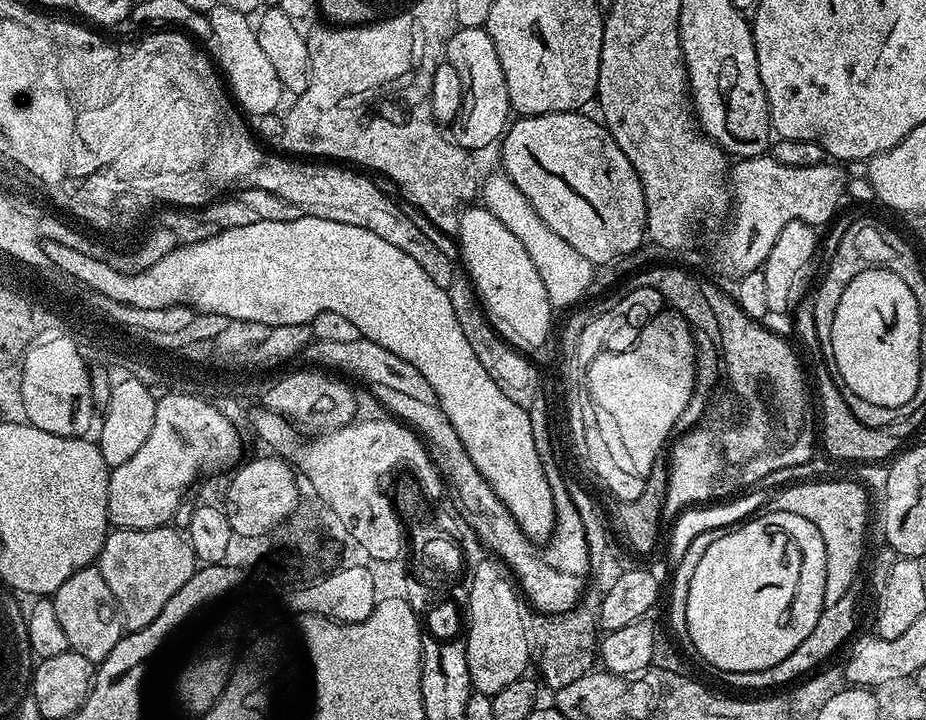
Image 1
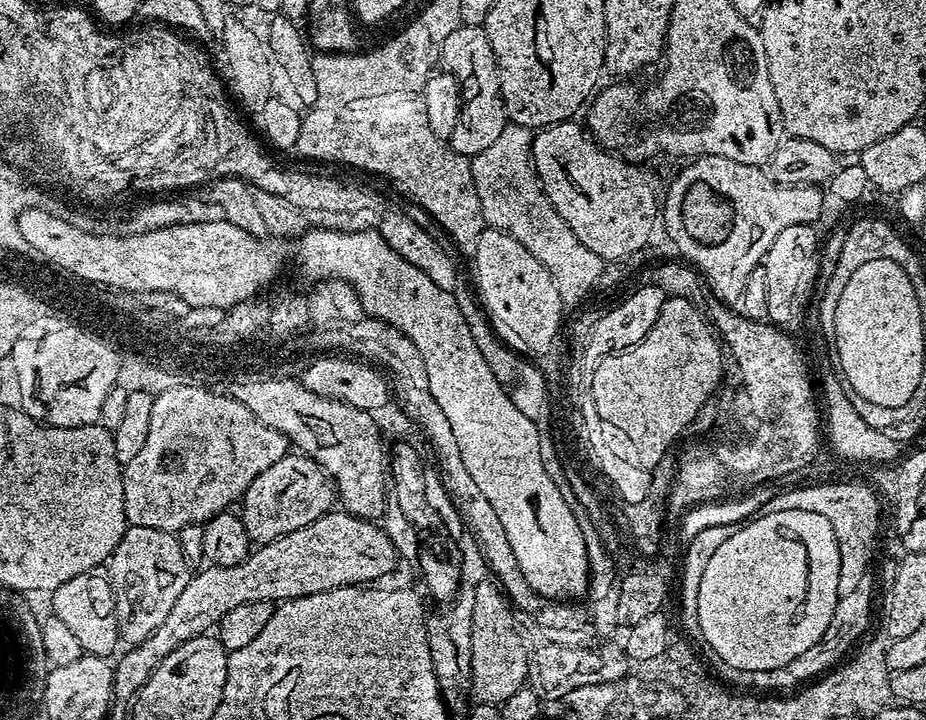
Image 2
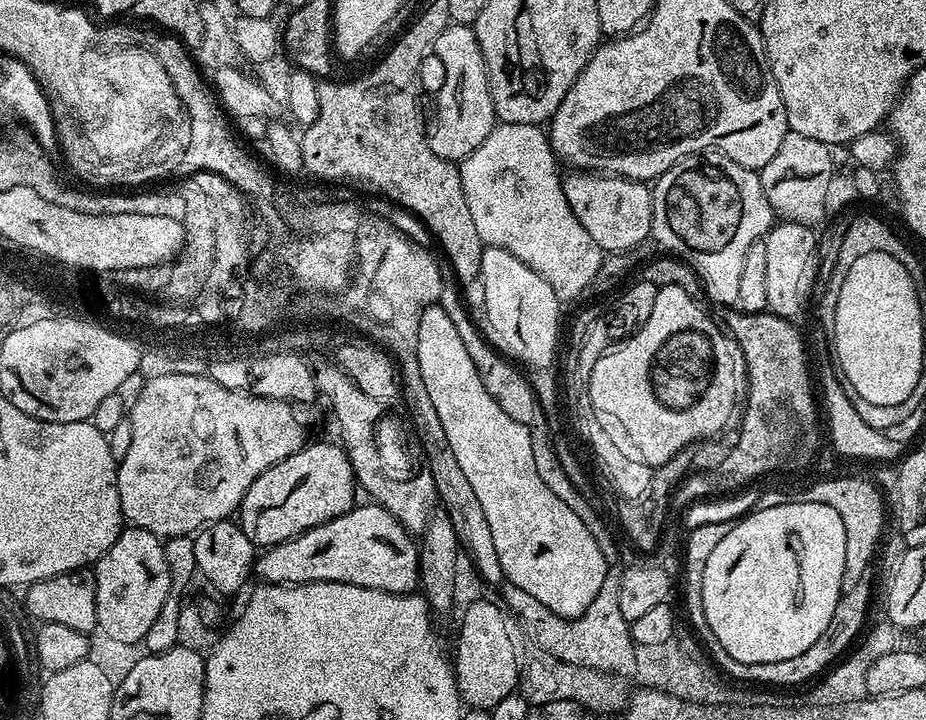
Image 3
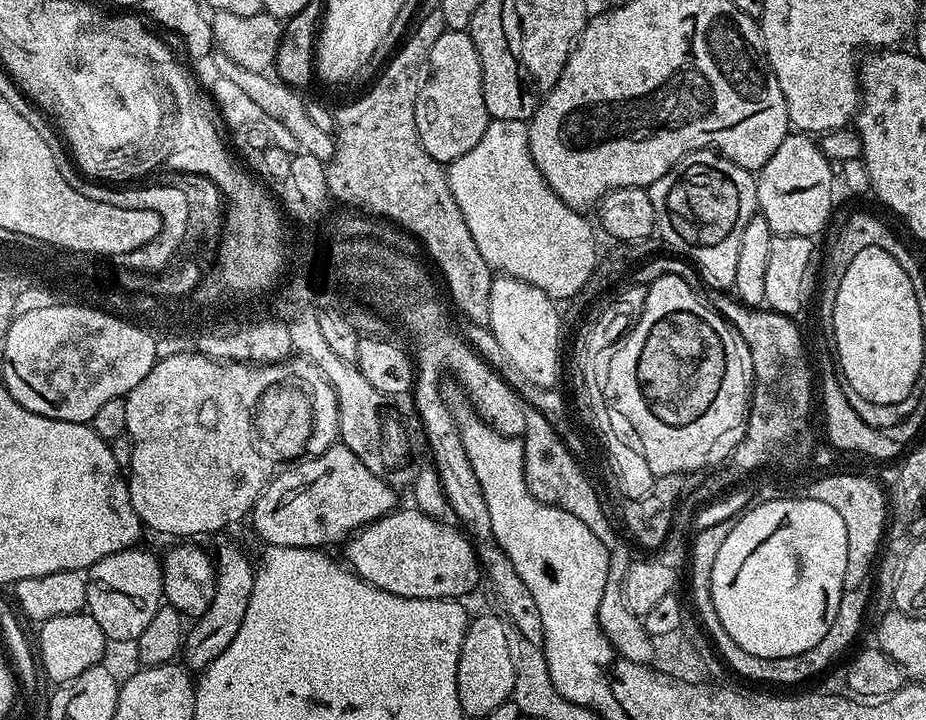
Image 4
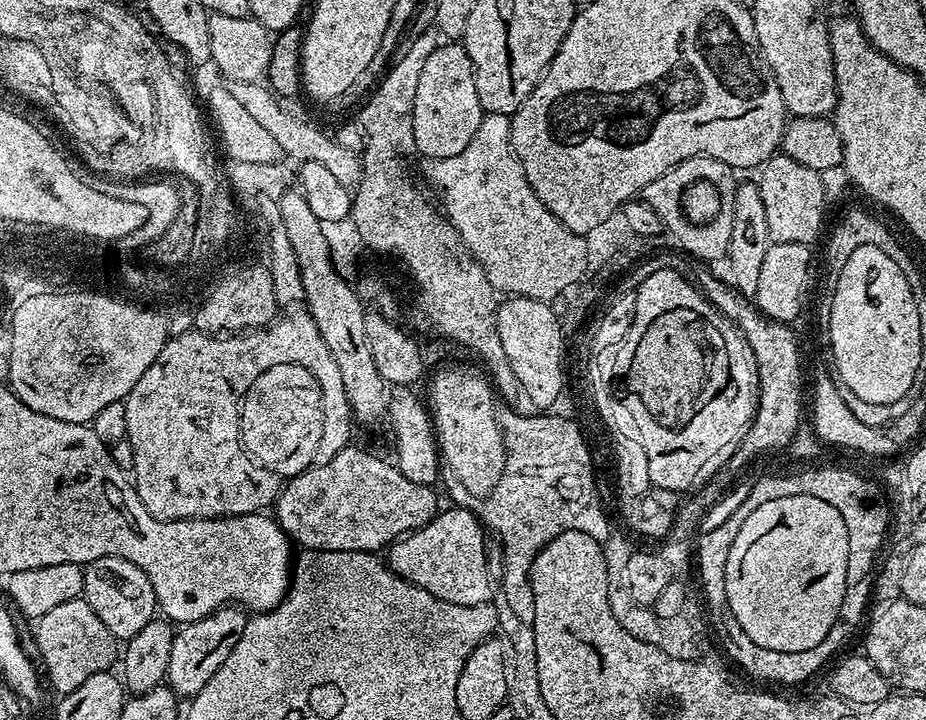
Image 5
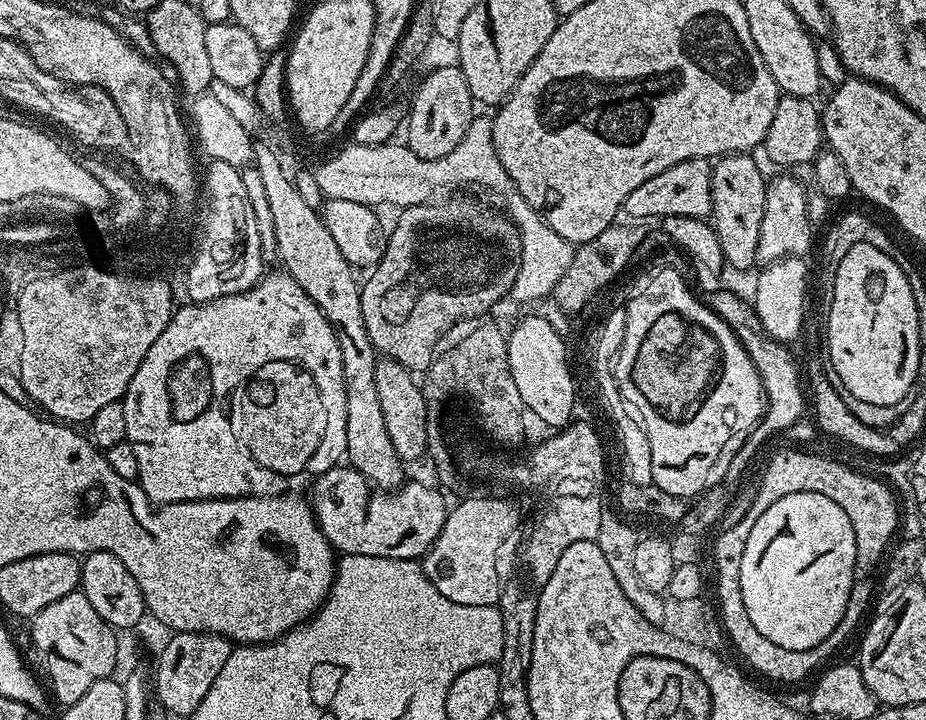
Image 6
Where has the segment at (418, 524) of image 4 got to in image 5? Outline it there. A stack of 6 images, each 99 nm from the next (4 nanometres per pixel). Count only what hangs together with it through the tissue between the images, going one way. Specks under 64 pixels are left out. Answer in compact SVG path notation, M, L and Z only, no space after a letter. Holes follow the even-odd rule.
M448 506L416 532L400 537L386 552L386 563L402 579L434 594L442 602L458 606L489 603L494 596L494 580L488 577L488 552L484 549L486 529L474 512Z

